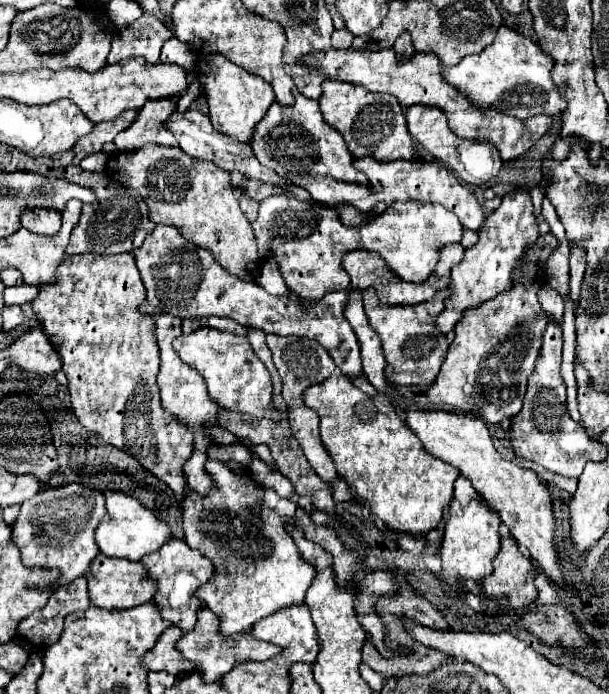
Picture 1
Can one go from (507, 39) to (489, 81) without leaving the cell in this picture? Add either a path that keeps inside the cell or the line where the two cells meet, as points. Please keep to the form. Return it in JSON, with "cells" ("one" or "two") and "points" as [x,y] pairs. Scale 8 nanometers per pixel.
{"cells":"one","points":[[500,75]]}

